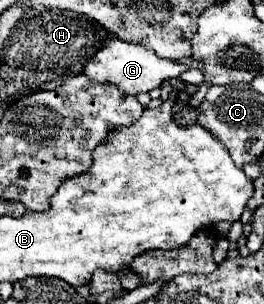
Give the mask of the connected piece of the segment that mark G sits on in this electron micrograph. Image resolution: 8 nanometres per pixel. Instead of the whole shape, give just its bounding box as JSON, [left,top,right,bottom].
[83,39,189,95]

